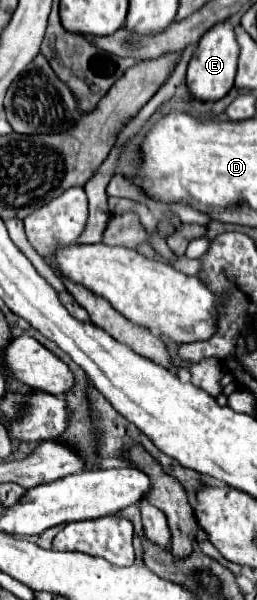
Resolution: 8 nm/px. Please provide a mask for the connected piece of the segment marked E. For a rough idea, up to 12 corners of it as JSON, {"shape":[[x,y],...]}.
{"shape":[[229,22],[201,36],[187,88],[215,102],[233,88],[239,44]]}

